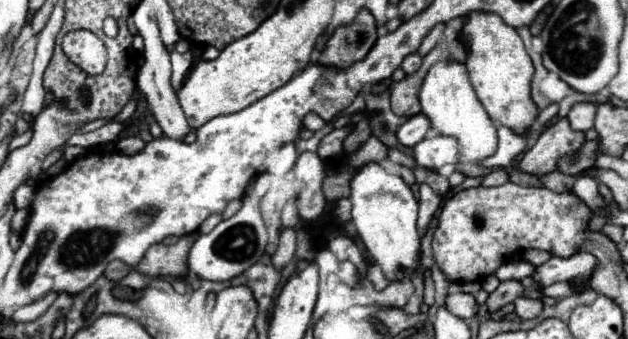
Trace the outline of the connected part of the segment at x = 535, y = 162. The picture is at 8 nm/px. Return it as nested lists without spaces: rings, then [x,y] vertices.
[[[562,118],[540,134],[536,144],[524,154],[518,168],[534,176],[544,176],[556,170],[556,162],[562,156],[578,152],[582,144],[584,144],[584,134],[570,130],[568,120]]]

